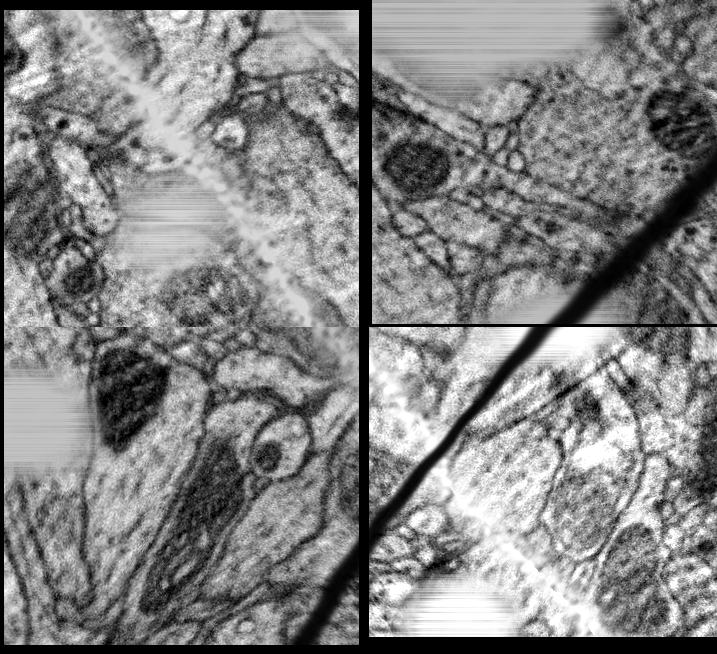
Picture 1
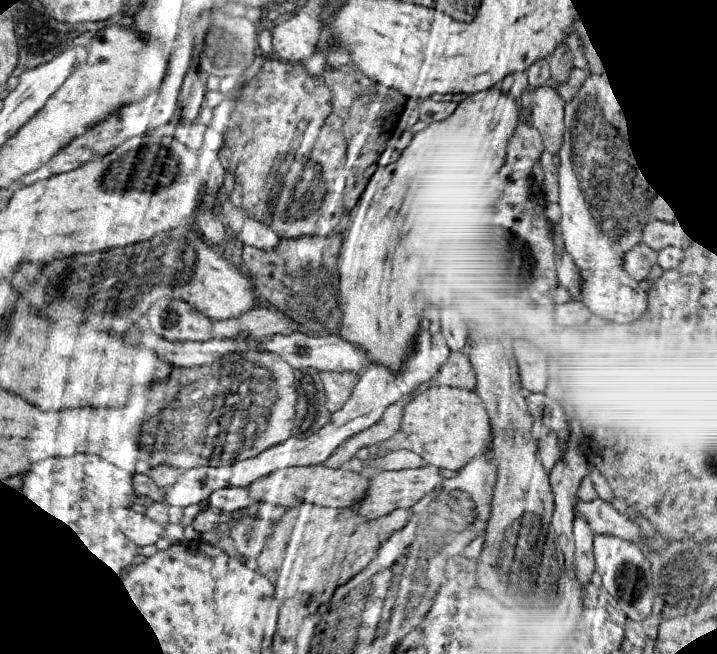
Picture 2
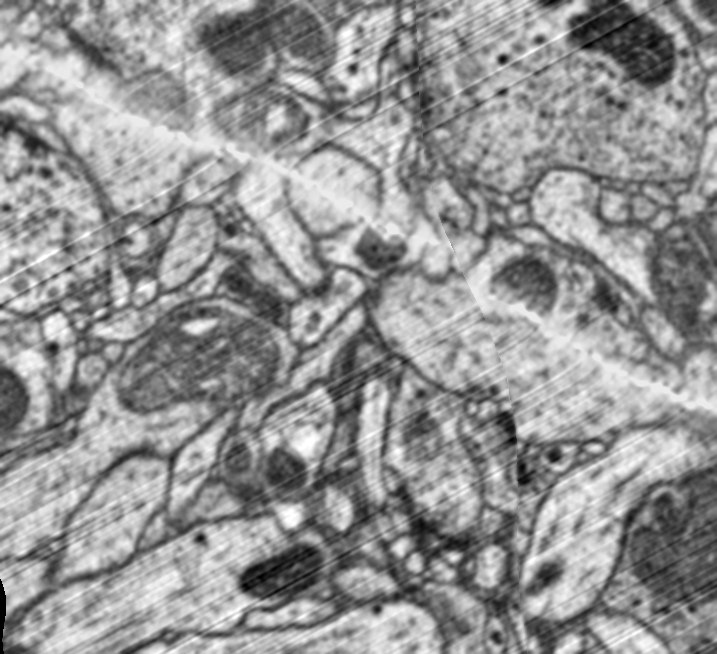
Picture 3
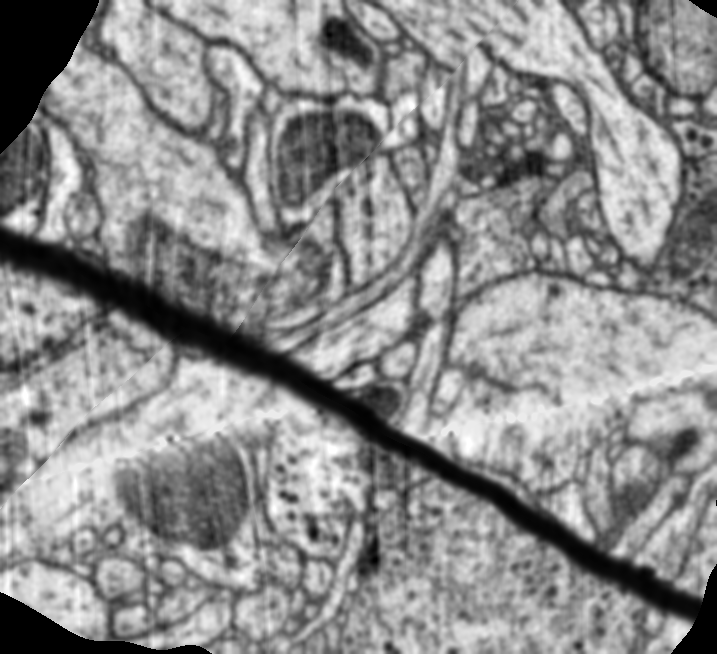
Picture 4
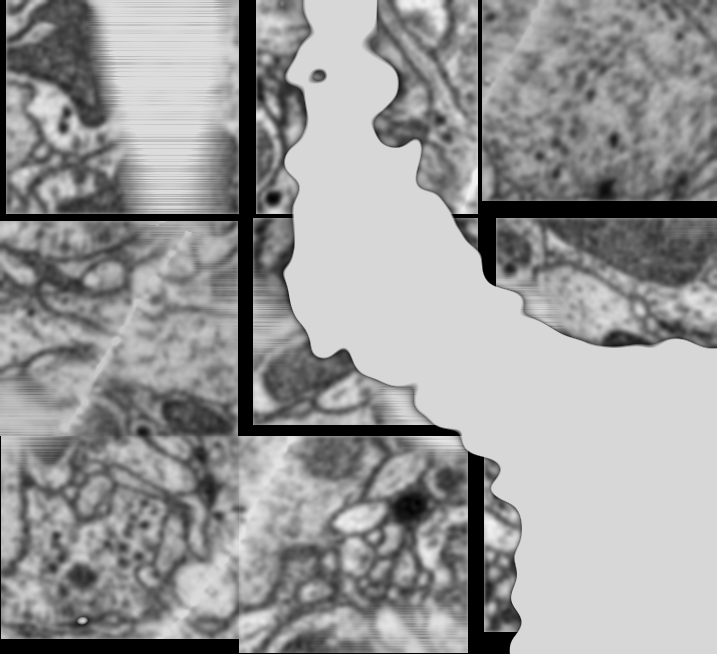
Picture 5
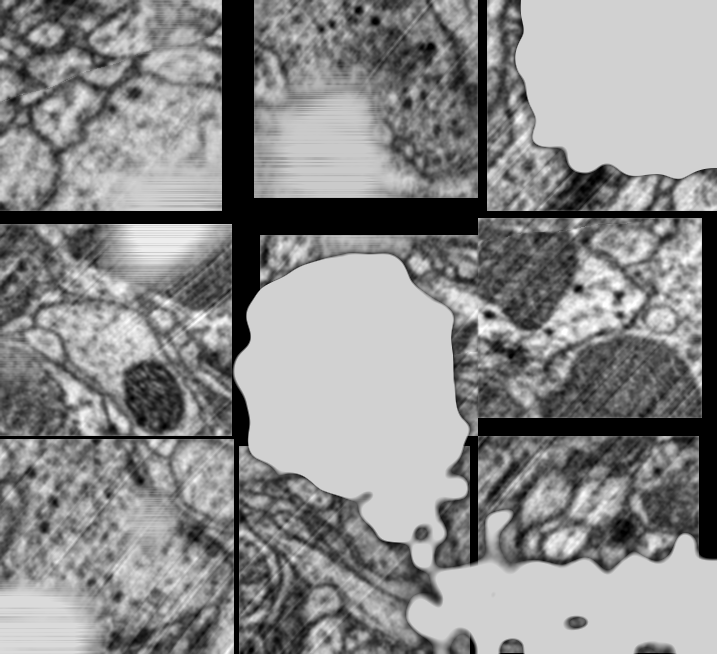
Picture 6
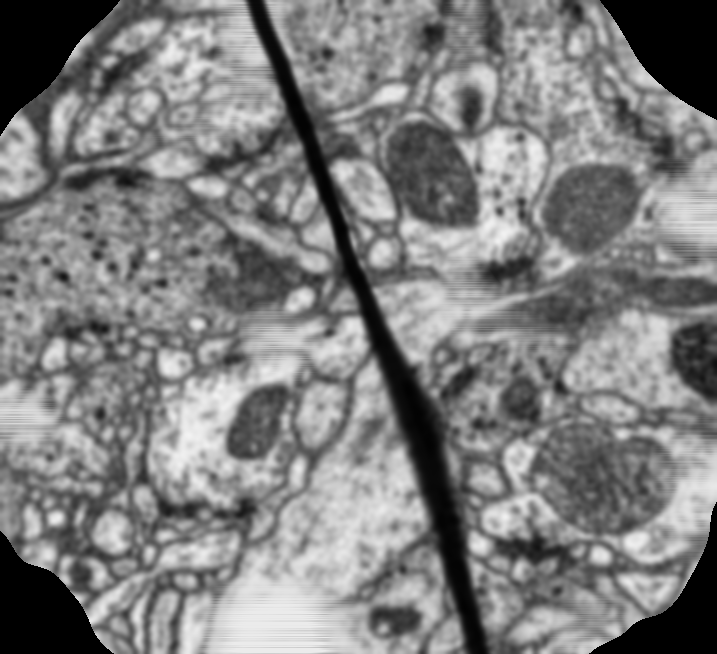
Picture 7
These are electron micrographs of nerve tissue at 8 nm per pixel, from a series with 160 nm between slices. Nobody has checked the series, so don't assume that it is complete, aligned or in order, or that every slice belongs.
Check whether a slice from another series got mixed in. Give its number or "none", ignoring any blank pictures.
none

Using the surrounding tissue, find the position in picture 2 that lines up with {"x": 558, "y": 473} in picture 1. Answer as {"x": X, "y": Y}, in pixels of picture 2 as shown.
{"x": 349, "y": 582}

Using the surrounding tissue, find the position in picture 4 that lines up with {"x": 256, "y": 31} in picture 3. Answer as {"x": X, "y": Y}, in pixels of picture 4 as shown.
{"x": 214, "y": 510}

